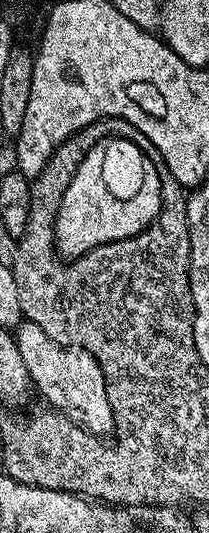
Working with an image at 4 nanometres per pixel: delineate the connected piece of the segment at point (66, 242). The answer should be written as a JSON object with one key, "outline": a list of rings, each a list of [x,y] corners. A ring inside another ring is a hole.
{"outline":[[[128,139],[100,140],[76,169],[55,218],[54,239],[61,258],[69,261],[105,243],[138,235],[157,217],[161,181],[156,165]]]}

